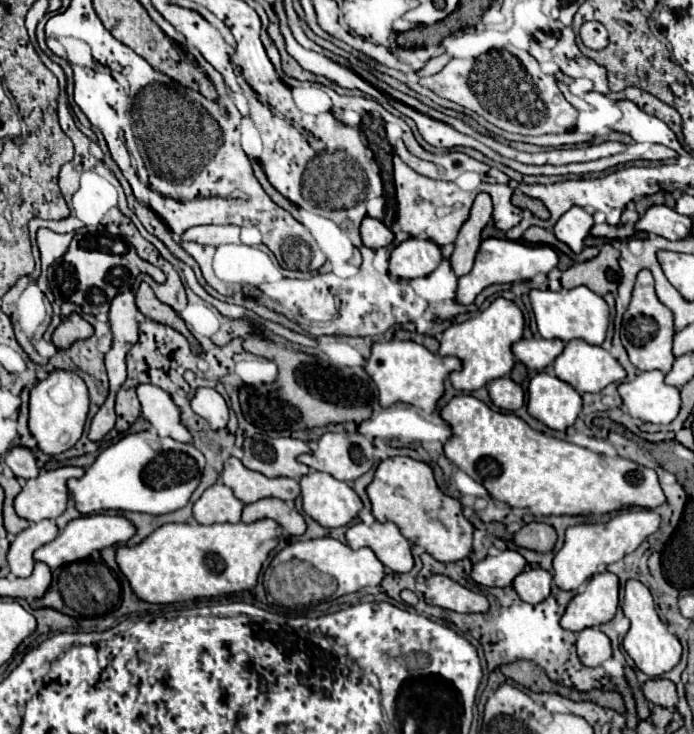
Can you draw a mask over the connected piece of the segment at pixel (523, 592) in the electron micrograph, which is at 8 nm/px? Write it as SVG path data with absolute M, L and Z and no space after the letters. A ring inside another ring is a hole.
M532 568L524 570L522 574L516 576L514 580L514 590L518 596L528 602L528 604L538 604L550 596L550 586L552 586L552 574L542 570L542 568Z

